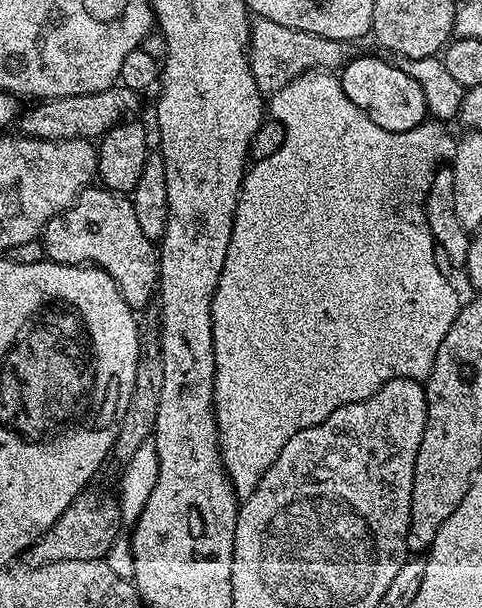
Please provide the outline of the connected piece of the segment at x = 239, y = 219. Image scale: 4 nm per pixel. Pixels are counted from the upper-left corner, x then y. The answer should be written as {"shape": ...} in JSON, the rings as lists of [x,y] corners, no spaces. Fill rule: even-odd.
{"shape":[[[331,71],[302,73],[293,83],[281,87],[281,91],[270,98],[269,113],[285,127],[285,143],[281,143],[281,151],[277,151],[277,155],[254,162],[243,174],[243,186],[239,189],[239,202],[233,219],[233,235],[229,239],[229,251],[225,255],[211,304],[219,453],[223,456],[227,478],[235,488],[235,496],[240,499],[255,490],[267,468],[277,459],[281,447],[285,447],[297,431],[329,419],[337,407],[369,399],[369,395],[381,391],[381,387],[393,379],[412,377],[414,381],[422,382],[427,378],[437,359],[437,347],[441,347],[441,339],[449,335],[449,327],[453,327],[453,319],[457,319],[461,308],[458,291],[439,270],[440,258],[426,211],[435,170],[455,159],[457,141],[451,138],[448,126],[444,122],[428,119],[409,131],[385,131],[385,127],[377,127],[377,123],[373,123],[373,119],[369,119],[357,103],[347,98],[342,80]]]}

